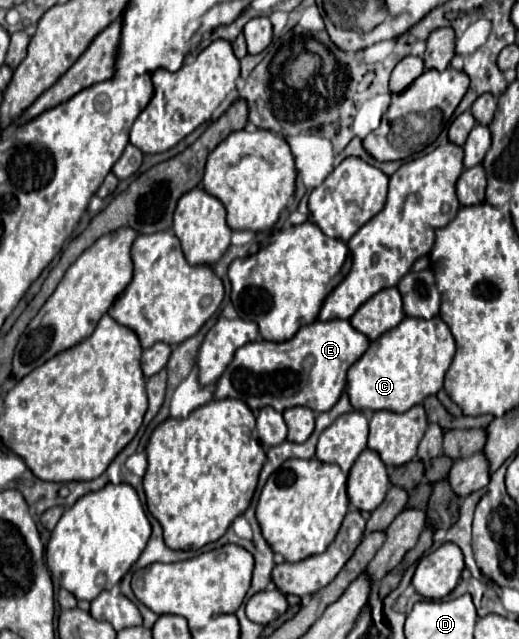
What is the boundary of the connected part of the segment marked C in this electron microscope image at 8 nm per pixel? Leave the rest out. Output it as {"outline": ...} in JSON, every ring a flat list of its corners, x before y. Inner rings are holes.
{"outline":[[405,317,395,329,383,333,379,339,371,341,365,355,355,361,347,373,347,393,351,399,351,405,357,411,395,411,403,413,411,409,413,405,423,403,425,397,435,395,443,387,443,379,447,369,451,367,451,361,455,357,455,337,447,323,441,317,433,319,417,319,417,317]]}

